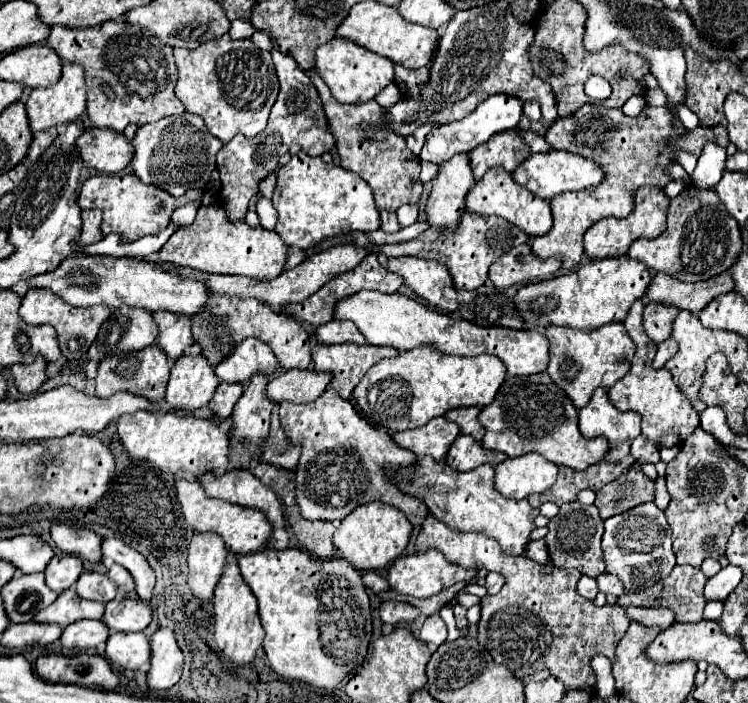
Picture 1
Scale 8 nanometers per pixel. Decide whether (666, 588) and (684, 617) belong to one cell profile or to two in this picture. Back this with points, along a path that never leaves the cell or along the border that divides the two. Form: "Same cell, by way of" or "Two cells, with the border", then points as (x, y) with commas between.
Same cell, by way of (675, 603)

